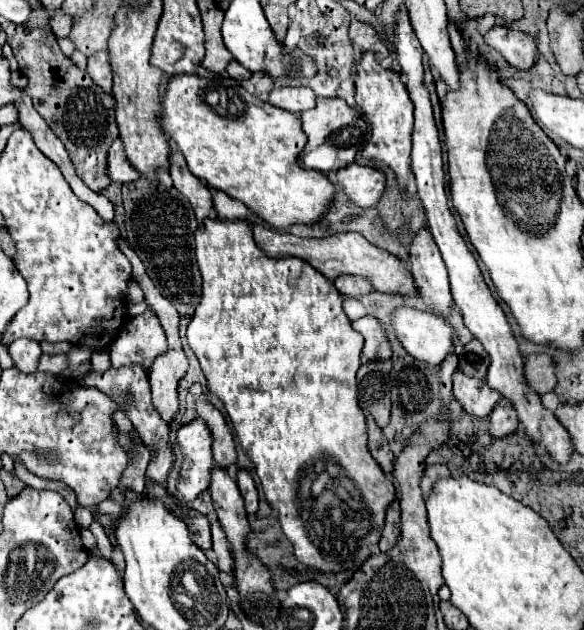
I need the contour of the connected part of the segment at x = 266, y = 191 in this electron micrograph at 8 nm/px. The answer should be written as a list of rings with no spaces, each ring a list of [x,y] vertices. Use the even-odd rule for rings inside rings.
[[[170,77],[162,95],[158,123],[176,141],[198,179],[210,181],[210,187],[240,199],[274,229],[294,223],[314,223],[332,199],[334,187],[326,175],[302,169],[296,163],[296,155],[306,145],[298,117],[260,101],[230,77]]]

